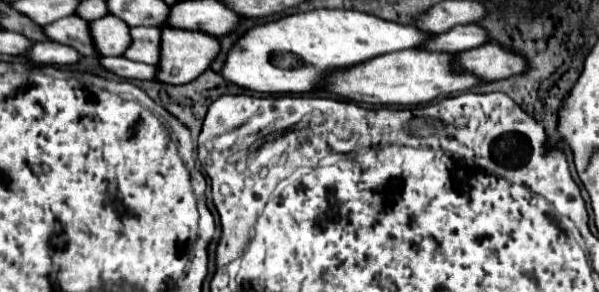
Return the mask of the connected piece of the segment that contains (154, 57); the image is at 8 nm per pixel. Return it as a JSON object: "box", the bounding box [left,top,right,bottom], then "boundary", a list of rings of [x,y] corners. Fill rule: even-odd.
{"box":[125,28,161,64],"boundary":[[[131,28],[133,44],[125,52],[125,58],[131,58],[133,62],[145,62],[155,64],[159,62],[159,44],[161,44],[161,28]]]}

